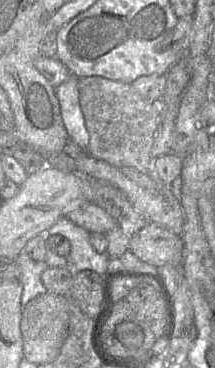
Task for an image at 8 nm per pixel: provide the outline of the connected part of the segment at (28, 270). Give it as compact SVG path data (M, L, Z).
M22 251L16 258L21 269L22 284L21 305L24 307L30 300L47 293L41 275L48 268L46 261L36 261Z

